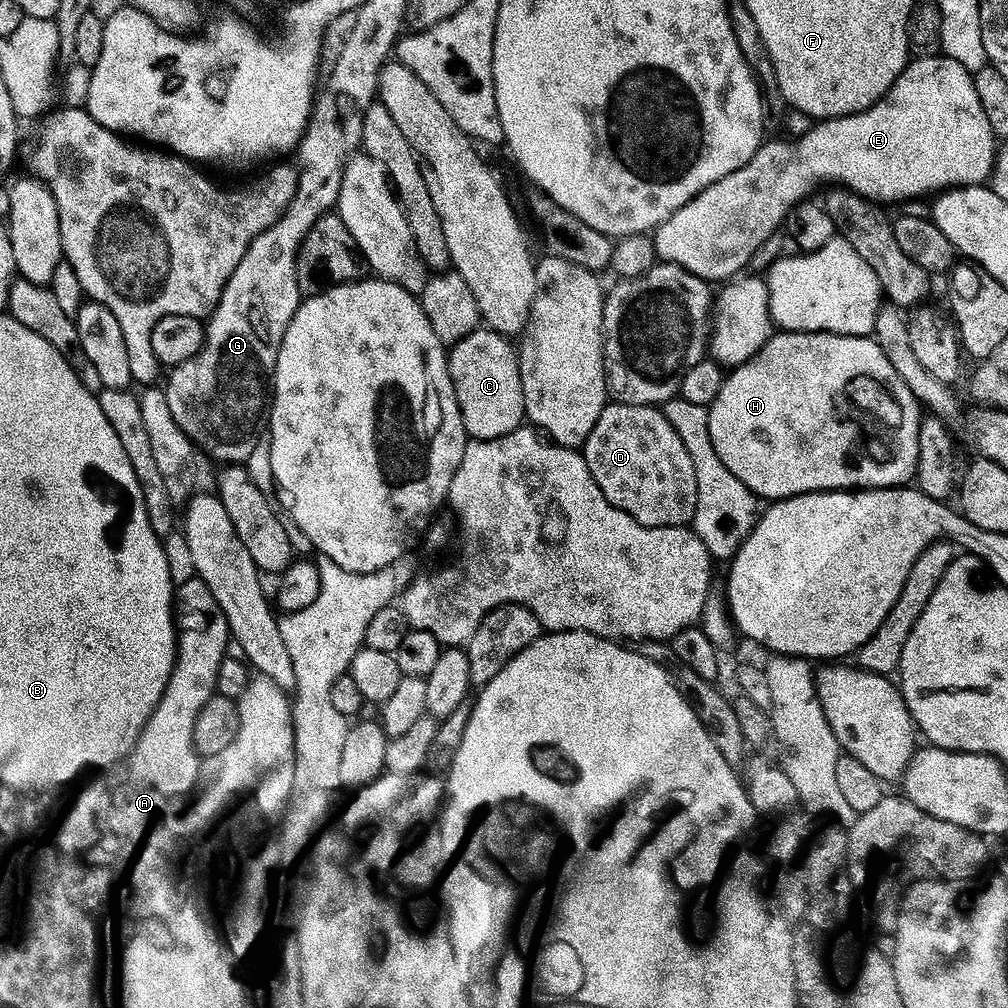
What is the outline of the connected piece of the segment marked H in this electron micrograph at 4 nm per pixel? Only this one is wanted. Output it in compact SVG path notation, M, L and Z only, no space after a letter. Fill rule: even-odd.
M777 331L762 345L762 347L760 347L758 354L754 354L744 364L739 364L737 368L731 369L731 371L725 375L722 386L714 398L714 402L708 405L707 410L708 421L710 422L710 442L714 442L714 451L718 453L718 458L722 458L723 464L730 470L730 474L734 474L734 478L741 480L757 498L764 499L765 496L765 501L768 502L785 500L787 496L800 496L803 492L848 490L853 486L904 486L916 475L916 467L918 466L918 430L920 429L920 422L922 419L922 405L920 401L914 398L910 386L906 386L906 382L902 382L898 370L894 370L894 366L890 366L890 361L886 358L886 354L882 354L882 346L878 346L878 342L872 336L837 336L834 332Z

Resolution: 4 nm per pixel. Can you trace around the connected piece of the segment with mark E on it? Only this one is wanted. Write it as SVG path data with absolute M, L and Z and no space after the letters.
M943 54L939 56L918 56L909 59L907 66L902 70L902 74L898 74L898 78L892 83L890 90L878 102L874 102L874 106L849 116L835 116L833 120L813 123L813 128L801 140L765 139L754 154L754 158L750 158L750 162L746 162L746 166L726 174L726 178L722 178L710 186L706 186L693 200L686 202L678 210L674 210L674 214L670 214L670 218L666 218L666 222L662 222L654 229L652 245L656 248L657 257L665 264L677 264L690 274L694 274L703 280L724 282L737 274L743 273L749 267L754 252L758 251L763 243L770 239L787 221L788 213L791 212L794 205L805 199L804 188L812 188L815 184L825 183L824 185L827 185L831 182L833 185L849 188L851 192L856 192L859 196L866 197L867 200L885 202L884 200L912 200L915 196L926 195L927 192L936 194L941 190L954 187L965 188L968 185L983 185L991 177L992 161L996 159L998 140L990 130L990 122L986 119L986 113L982 110L982 102L978 102L978 90L974 90L972 78L973 73L967 72L962 66L958 66L958 62L954 62L954 58Z

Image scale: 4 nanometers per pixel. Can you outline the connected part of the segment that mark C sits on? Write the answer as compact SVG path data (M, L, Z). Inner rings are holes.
M481 326L451 345L447 353L448 373L464 429L471 439L502 437L525 423L520 357L517 349L508 344L511 344L509 337Z

